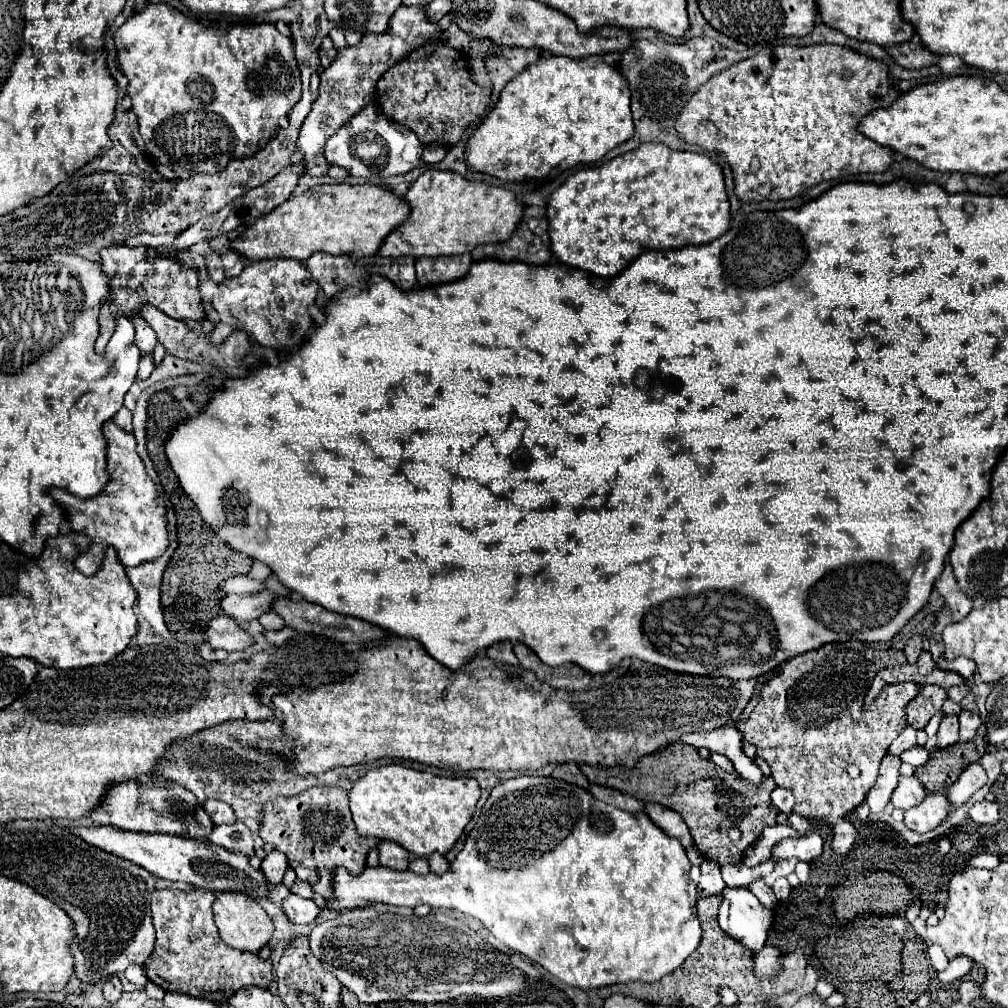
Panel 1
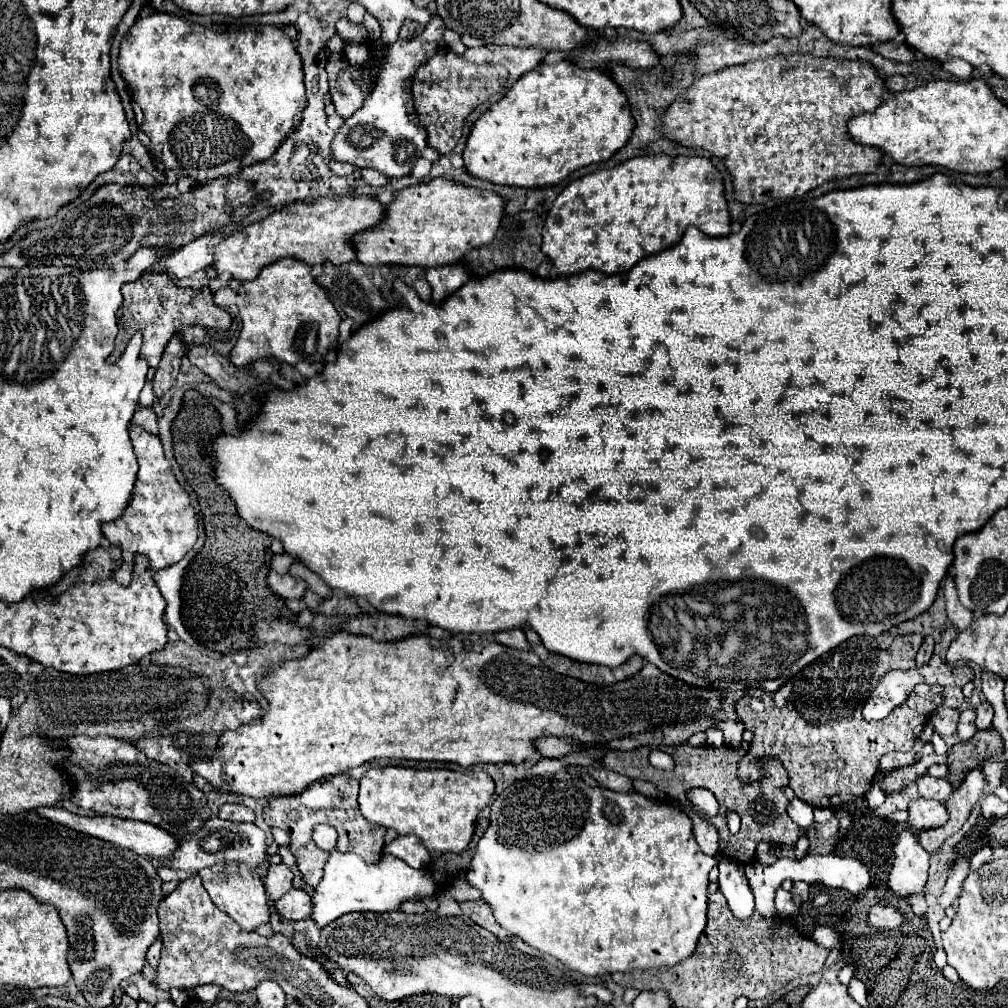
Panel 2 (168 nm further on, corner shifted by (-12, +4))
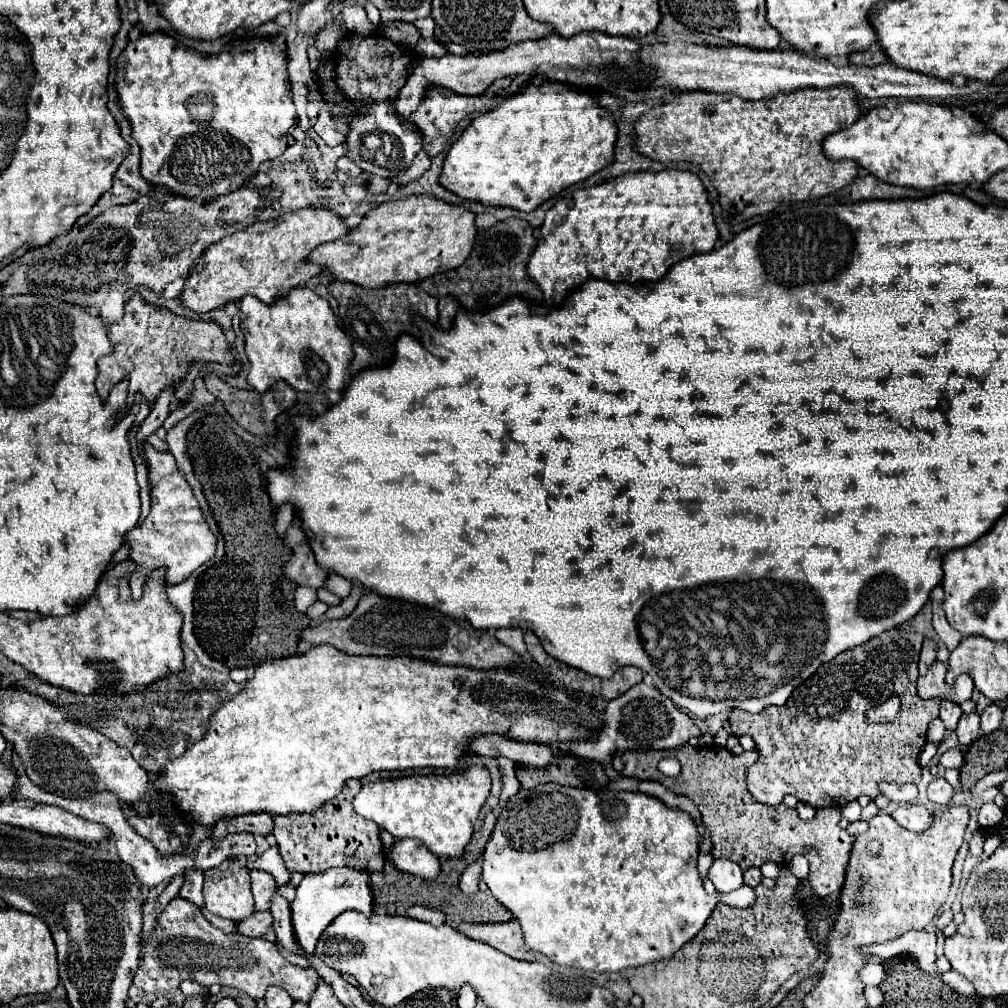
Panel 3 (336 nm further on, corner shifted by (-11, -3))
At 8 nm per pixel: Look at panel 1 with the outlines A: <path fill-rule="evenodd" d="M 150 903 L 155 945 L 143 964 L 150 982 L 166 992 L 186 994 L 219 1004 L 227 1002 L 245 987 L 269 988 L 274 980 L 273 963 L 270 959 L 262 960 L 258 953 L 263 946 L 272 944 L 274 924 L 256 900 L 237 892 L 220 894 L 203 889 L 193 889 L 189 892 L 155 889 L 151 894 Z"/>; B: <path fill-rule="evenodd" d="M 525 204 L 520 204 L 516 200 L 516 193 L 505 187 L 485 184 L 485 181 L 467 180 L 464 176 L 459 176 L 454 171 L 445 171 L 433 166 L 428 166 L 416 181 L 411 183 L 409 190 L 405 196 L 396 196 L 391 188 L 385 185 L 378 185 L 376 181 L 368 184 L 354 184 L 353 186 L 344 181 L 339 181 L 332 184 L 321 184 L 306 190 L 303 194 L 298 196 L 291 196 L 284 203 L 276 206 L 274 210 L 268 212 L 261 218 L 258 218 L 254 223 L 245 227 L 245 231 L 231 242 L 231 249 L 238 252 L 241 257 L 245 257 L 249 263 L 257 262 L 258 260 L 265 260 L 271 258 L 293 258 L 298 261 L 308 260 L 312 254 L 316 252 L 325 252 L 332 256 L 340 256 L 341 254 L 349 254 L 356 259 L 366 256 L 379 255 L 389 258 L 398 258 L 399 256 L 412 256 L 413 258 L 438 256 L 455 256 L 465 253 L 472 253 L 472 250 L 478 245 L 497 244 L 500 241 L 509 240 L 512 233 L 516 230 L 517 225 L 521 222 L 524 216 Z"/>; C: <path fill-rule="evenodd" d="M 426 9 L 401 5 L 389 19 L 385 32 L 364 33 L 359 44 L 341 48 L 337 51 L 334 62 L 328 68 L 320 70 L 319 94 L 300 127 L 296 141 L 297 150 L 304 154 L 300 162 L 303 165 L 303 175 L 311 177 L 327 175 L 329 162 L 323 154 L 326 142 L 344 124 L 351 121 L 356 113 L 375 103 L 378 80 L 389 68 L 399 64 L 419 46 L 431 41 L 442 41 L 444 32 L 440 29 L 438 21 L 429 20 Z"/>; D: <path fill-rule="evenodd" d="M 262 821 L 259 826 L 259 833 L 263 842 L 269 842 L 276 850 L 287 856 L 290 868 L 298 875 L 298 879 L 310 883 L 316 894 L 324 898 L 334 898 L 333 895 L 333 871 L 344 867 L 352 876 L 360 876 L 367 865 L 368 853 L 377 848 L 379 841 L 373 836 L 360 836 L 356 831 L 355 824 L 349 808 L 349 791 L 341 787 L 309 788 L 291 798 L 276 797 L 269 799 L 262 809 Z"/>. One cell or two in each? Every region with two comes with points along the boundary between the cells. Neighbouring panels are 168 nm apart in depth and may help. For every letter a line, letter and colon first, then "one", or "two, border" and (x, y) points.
A: two, border (215, 893), (211, 903), (211, 910), (218, 935), (235, 949), (257, 954)
B: two, border (403, 196), (410, 208), (407, 218), (383, 240), (376, 252), (377, 254)
C: one
D: one

